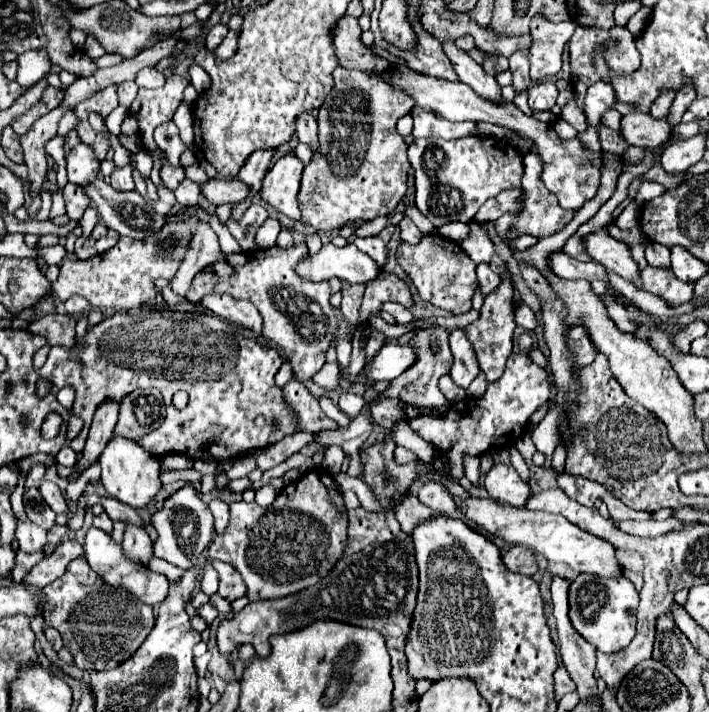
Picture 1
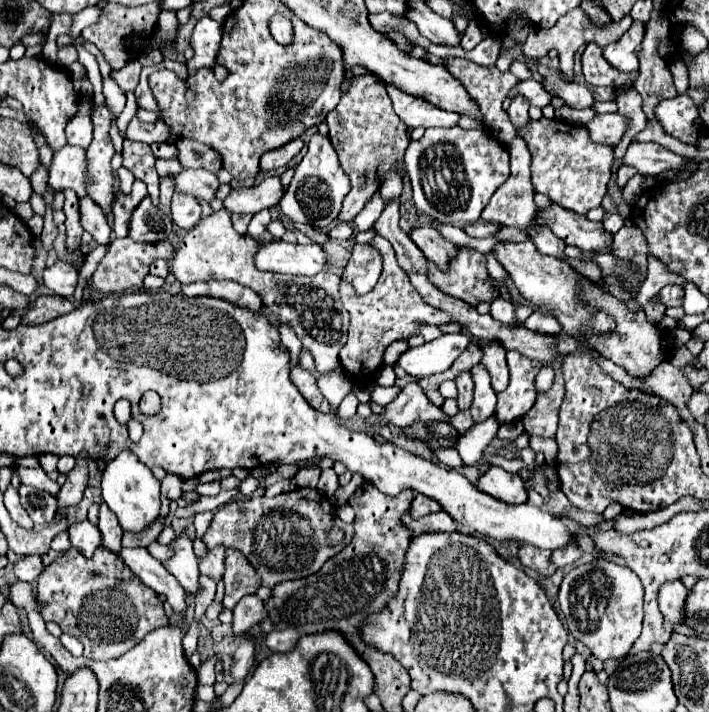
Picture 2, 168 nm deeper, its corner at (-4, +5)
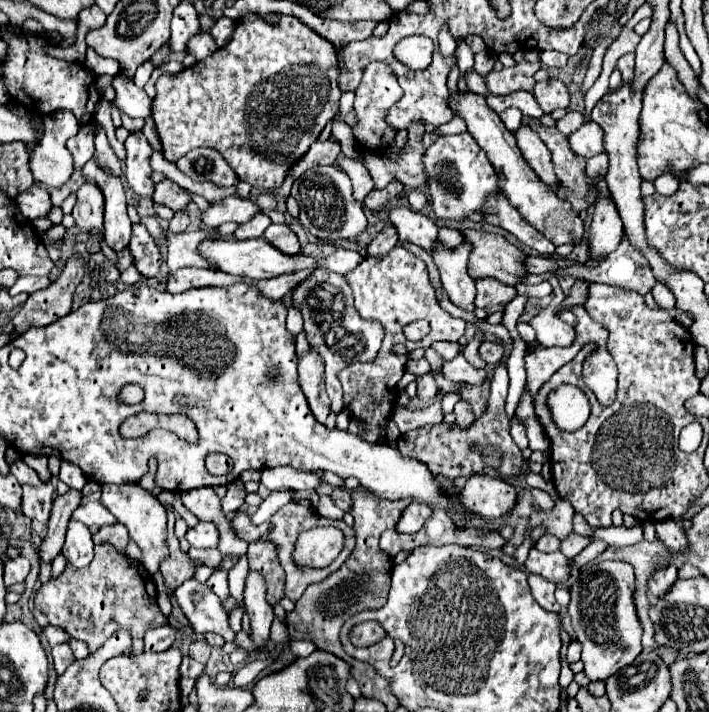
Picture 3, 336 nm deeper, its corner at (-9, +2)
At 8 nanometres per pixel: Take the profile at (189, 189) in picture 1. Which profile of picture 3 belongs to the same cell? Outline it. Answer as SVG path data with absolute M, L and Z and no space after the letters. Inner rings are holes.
M177 211L175 217L169 221L169 231L171 233L183 233L187 229L187 225L189 225L187 213L185 211Z

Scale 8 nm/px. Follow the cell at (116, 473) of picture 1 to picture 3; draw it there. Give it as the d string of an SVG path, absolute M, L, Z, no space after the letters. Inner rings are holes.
M125 483L125 485L103 485L103 505L115 515L119 523L123 523L129 529L129 537L139 545L143 557L141 563L149 571L149 575L155 575L161 567L161 561L169 555L167 549L167 511L165 507L145 489L141 489L137 483Z

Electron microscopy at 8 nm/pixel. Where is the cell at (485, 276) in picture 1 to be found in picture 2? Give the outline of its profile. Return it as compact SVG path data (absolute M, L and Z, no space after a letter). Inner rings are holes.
M496 296L492 298L492 310L490 314L502 322L502 324L520 324L514 316L514 304L512 302L506 302L502 296Z

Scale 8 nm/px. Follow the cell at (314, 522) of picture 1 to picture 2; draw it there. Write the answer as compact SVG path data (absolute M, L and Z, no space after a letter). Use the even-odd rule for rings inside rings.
M296 488L292 492L278 494L274 498L238 498L224 504L214 512L214 520L204 534L208 548L224 546L234 548L248 558L254 570L262 578L262 586L274 588L286 580L300 580L318 572L324 562L336 556L354 536L352 524L344 524L334 504L312 488ZM340 528L344 540L336 546L330 544L330 530Z

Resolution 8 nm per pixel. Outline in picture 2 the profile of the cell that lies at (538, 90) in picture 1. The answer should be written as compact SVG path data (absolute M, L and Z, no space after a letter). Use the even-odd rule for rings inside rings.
M534 78L520 82L520 84L516 86L516 92L520 92L522 96L526 96L526 98L530 100L530 104L532 104L532 106L538 106L538 108L548 106L550 100L552 100L552 96L546 92L544 84L536 82Z

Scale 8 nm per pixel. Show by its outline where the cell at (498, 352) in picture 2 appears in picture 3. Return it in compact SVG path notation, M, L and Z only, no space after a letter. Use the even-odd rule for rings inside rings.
M499 365L491 379L491 395L487 399L485 413L469 429L459 429L457 425L433 425L413 429L397 439L397 449L403 457L413 457L427 465L427 469L437 477L459 479L469 475L489 475L499 479L517 479L529 471L529 463L523 459L521 449L513 443L509 435L509 417L505 415L507 399L507 367Z

